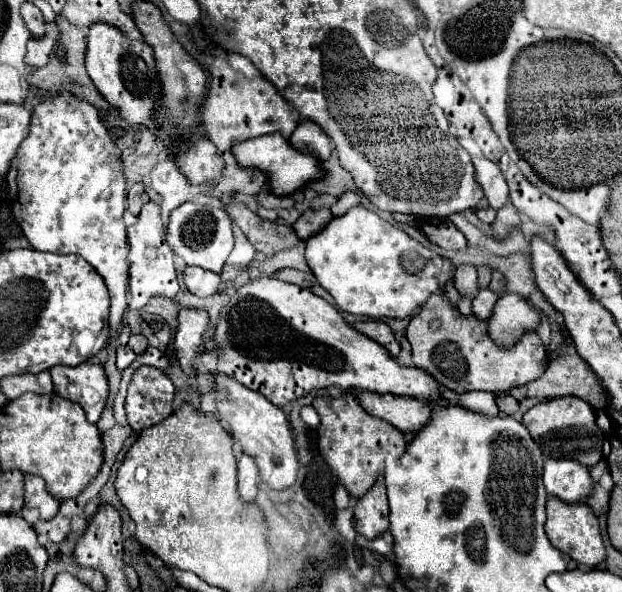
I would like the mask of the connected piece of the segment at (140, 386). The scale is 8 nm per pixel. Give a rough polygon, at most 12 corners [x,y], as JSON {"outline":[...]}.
{"outline":[[158,368],[134,372],[126,416],[142,432],[172,414],[174,384]]}

